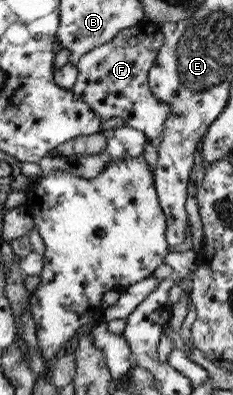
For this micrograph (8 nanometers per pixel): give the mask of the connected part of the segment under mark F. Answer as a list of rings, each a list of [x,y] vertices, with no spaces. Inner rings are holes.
[[[142,21],[125,29],[107,43],[90,49],[81,56],[77,81],[72,89],[74,97],[84,101],[103,121],[111,117],[120,117],[122,123],[142,131],[155,142],[165,129],[165,122],[172,109],[169,104],[158,100],[150,91],[148,72],[155,61],[158,50],[162,48],[164,35],[159,25]]]

